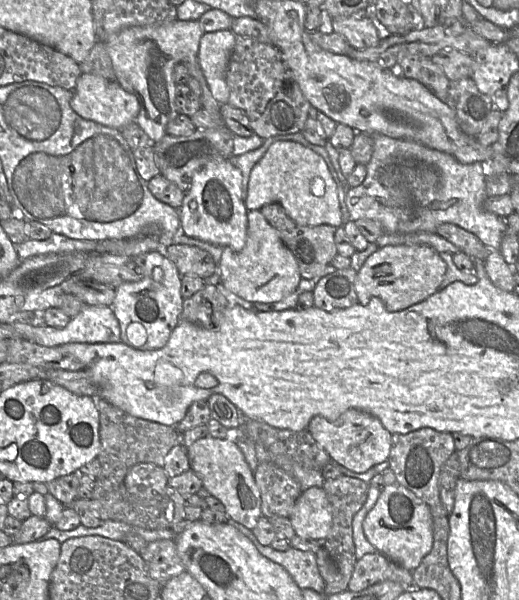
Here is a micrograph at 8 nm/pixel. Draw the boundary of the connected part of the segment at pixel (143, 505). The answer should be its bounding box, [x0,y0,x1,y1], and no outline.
[92,398,187,530]

